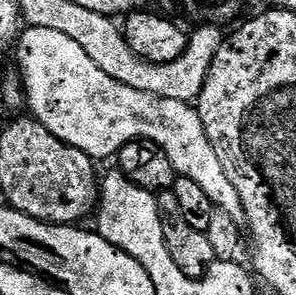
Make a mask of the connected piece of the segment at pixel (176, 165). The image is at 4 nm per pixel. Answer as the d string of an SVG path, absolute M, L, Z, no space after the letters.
M26 27L25 33L17 40L17 68L25 104L30 108L32 119L47 126L55 138L67 142L75 150L87 154L94 162L101 162L116 157L122 146L132 140L150 140L155 142L171 158L171 166L178 177L186 176L207 194L214 209L226 212L235 223L246 223L243 202L239 202L239 190L235 190L231 178L223 171L219 162L219 154L215 154L215 146L211 146L211 138L207 138L207 130L203 130L203 122L199 118L196 107L192 103L175 102L171 98L159 98L155 94L143 94L143 90L131 90L131 86L123 86L123 82L115 82L108 74L103 74L91 58L67 34L59 34L59 30Z

